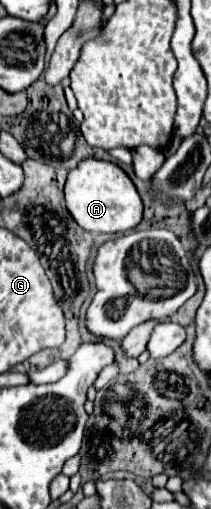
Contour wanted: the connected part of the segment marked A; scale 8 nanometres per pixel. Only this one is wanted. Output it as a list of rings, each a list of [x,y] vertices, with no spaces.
[[[85,158],[69,172],[65,184],[65,202],[75,222],[93,234],[129,232],[143,220],[143,202],[133,180],[117,164],[97,158]]]

